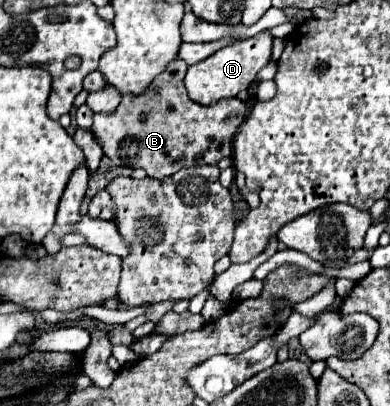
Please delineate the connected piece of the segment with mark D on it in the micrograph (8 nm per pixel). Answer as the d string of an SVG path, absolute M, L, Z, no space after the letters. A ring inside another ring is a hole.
M265 30L253 38L233 42L233 44L221 48L219 52L215 52L213 56L209 56L207 60L201 60L201 62L189 66L187 76L185 76L185 88L189 92L189 98L197 104L211 106L223 98L237 96L241 90L249 88L255 82L259 70L263 66L267 66L267 62L271 60L271 46L273 46L273 36Z

